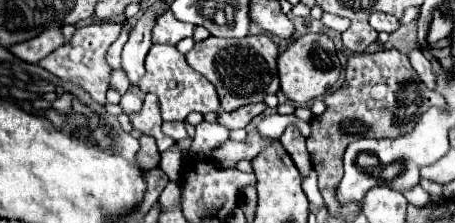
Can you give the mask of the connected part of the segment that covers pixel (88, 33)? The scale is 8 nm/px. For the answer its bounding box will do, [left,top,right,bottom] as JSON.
[39,23,121,105]

